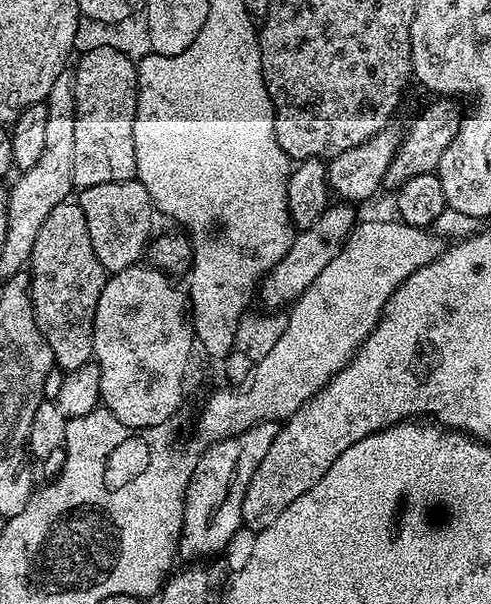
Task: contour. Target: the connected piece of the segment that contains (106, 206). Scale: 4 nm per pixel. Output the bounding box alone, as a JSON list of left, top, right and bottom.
[76,178,156,273]

